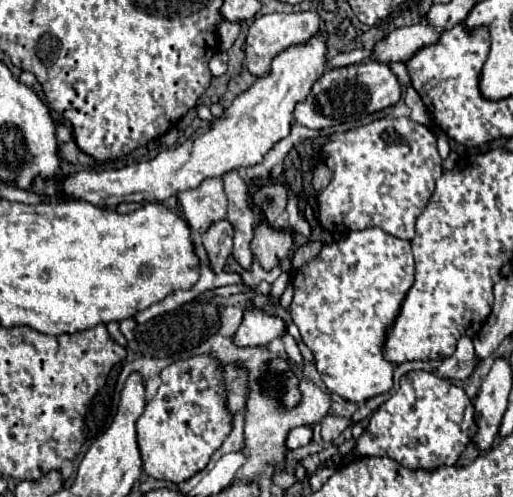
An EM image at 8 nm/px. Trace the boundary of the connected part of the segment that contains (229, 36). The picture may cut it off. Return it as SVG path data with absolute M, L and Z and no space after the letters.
M225 20L223 24L219 24L219 40L221 40L221 48L223 50L229 50L231 48L231 44L235 42L239 30L241 30L241 24L239 22L227 22Z

